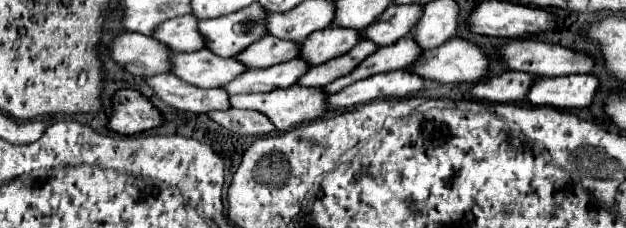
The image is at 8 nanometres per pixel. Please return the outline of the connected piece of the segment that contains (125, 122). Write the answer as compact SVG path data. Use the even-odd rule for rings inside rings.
M119 90L113 96L113 114L107 128L117 134L137 134L163 122L153 104L137 90Z

